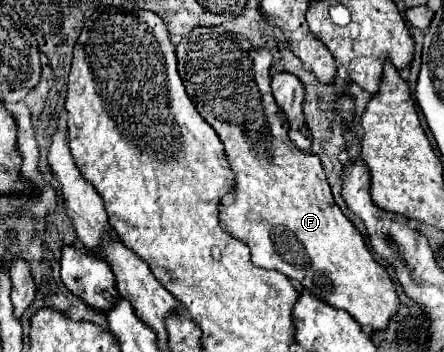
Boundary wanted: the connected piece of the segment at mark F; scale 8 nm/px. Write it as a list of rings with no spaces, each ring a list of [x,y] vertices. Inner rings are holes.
[[[201,26],[201,28],[195,28],[191,30],[179,44],[177,44],[177,66],[179,66],[179,76],[185,84],[185,90],[191,98],[191,102],[195,104],[195,108],[199,110],[199,114],[215,128],[215,132],[219,134],[219,138],[223,140],[223,146],[225,146],[225,152],[227,152],[227,160],[235,172],[235,178],[237,178],[237,184],[235,184],[235,202],[229,204],[229,206],[221,206],[221,226],[225,228],[227,234],[235,236],[237,240],[241,240],[243,244],[249,246],[251,250],[251,262],[255,262],[259,268],[267,268],[267,270],[279,270],[281,274],[285,274],[289,280],[295,280],[299,282],[299,286],[303,286],[305,290],[311,290],[313,296],[317,296],[319,300],[323,300],[325,304],[337,308],[337,310],[345,310],[349,312],[361,326],[369,326],[371,330],[383,330],[387,328],[391,316],[397,312],[399,308],[399,296],[397,296],[397,288],[393,284],[393,280],[389,278],[387,270],[373,258],[373,254],[369,252],[369,248],[365,246],[365,240],[361,236],[361,232],[351,224],[349,218],[345,218],[345,214],[341,212],[341,208],[335,204],[333,200],[333,194],[331,194],[331,188],[329,188],[329,182],[325,178],[325,172],[321,168],[321,162],[319,162],[319,156],[315,154],[309,154],[309,152],[301,152],[297,150],[289,136],[287,136],[287,130],[289,130],[289,122],[285,120],[285,114],[279,110],[279,106],[275,104],[273,100],[273,94],[271,94],[271,86],[269,86],[269,66],[271,66],[271,52],[267,48],[253,48],[251,42],[247,38],[243,38],[241,34],[237,32],[227,32],[223,26]],[[239,88],[249,88],[249,98],[241,98],[241,92]]]

